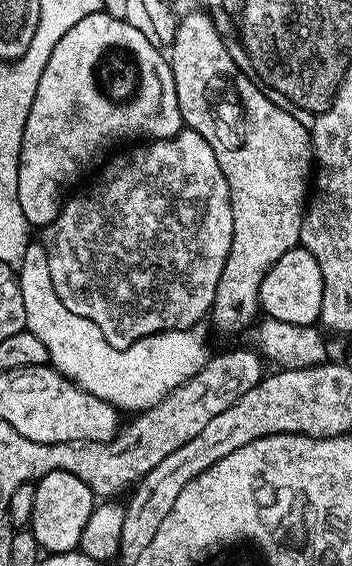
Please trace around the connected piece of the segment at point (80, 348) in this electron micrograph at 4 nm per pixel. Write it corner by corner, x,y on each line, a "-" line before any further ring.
32,241
24,249
24,257
16,264
20,297
24,297
26,330
40,337
48,351
49,366
80,389
108,401
119,412
137,413
156,405
172,389
188,381
206,364
206,335
197,326
182,331
161,331
144,337
127,347
110,347
108,341
84,317
64,309
64,301
56,297
52,272
48,270
48,253
40,241

